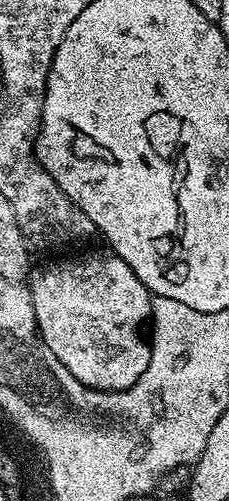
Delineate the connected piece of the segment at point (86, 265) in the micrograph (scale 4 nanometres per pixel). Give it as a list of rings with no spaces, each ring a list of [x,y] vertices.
[[[77,257],[74,261],[57,261],[50,269],[34,268],[27,278],[27,288],[37,320],[37,332],[51,347],[55,359],[92,389],[119,391],[131,387],[149,366],[150,346],[141,338],[141,324],[151,317],[151,294],[139,275],[131,271],[122,257]]]

